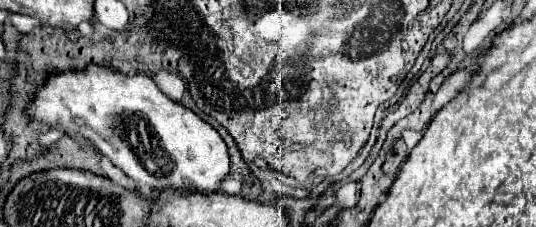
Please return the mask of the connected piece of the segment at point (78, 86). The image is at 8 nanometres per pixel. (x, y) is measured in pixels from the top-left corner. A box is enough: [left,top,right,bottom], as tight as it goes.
[25,62,229,192]

